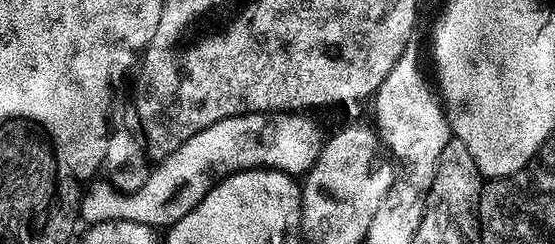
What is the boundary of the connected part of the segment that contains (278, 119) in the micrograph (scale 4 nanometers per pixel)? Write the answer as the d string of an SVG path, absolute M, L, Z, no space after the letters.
M287 111L267 114L245 113L242 117L220 119L220 123L200 131L192 139L184 142L179 149L161 158L157 162L158 170L153 170L152 176L146 180L144 187L140 187L140 191L122 193L105 179L91 180L85 186L86 194L82 193L80 197L81 220L86 220L87 226L99 225L105 221L131 221L151 227L169 227L184 219L184 215L188 215L188 211L192 211L192 207L196 207L196 203L200 203L207 191L213 185L217 185L223 177L243 173L245 169L279 169L282 173L305 175L317 164L324 144L321 127L310 117L313 116L302 111Z

